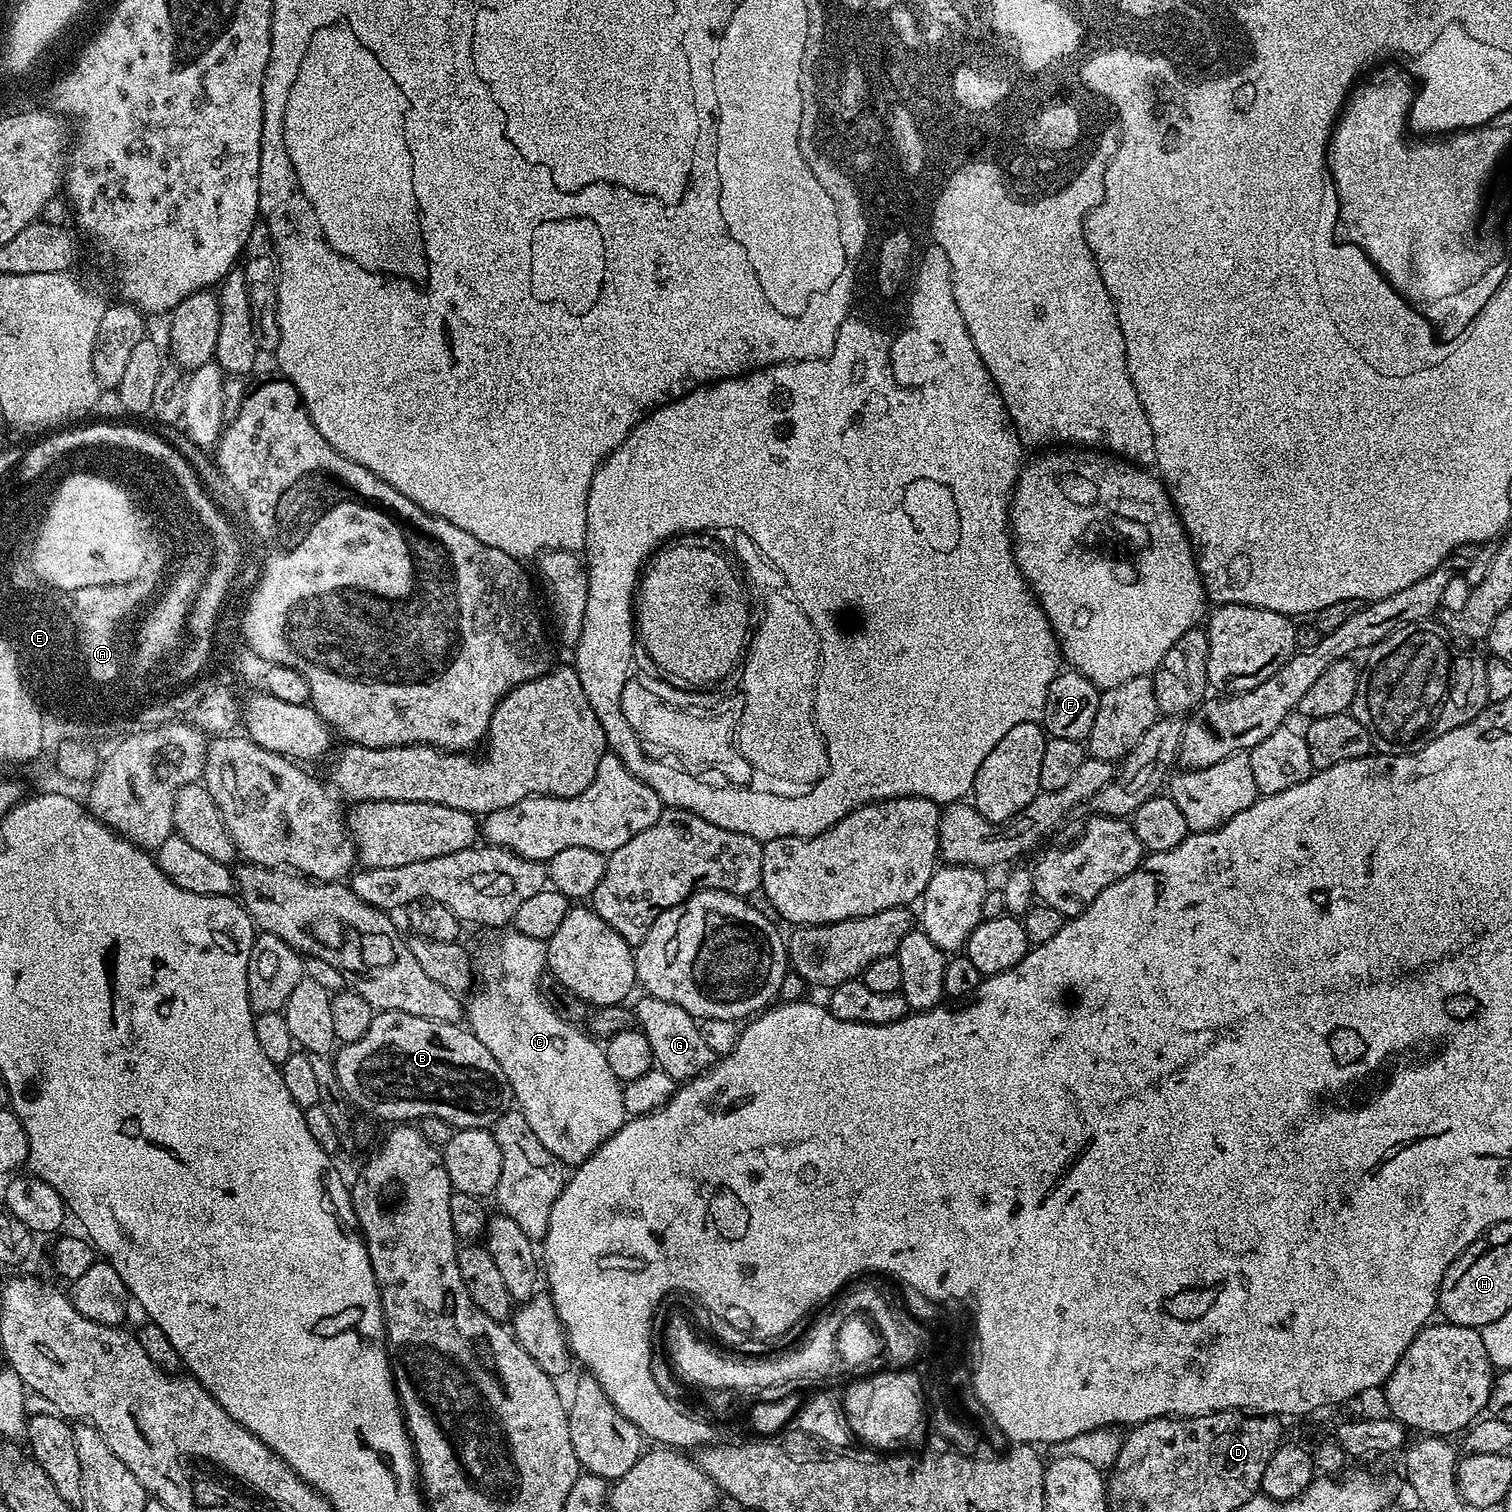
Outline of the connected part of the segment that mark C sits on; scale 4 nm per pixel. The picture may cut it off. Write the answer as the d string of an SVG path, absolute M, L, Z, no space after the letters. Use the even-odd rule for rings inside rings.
M515 930L501 932L504 933L497 940L490 941L481 950L480 960L478 956L478 980L481 984L480 989L478 984L471 993L472 1001L469 1004L467 1001L466 1024L478 1042L498 1058L498 1066L502 1066L502 1074L506 1074L508 1085L512 1087L518 1110L526 1122L530 1122L530 1130L538 1134L538 1142L542 1142L542 1146L546 1146L546 1150L550 1150L550 1154L558 1157L565 1166L579 1166L624 1124L624 1090L606 1063L603 1047L583 1027L558 1018L558 1014L550 1010L545 993L541 991L542 980L540 984L540 975L545 975L548 962L545 941L526 938L526 934Z

